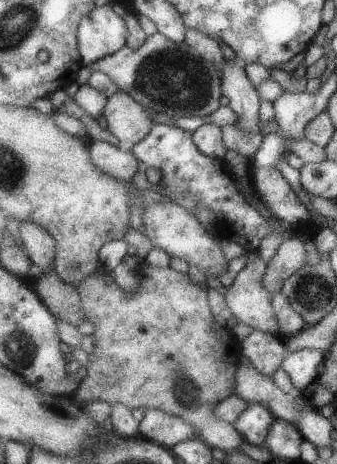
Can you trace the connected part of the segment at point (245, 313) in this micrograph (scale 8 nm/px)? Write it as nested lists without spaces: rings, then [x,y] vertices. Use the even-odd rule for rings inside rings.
[[[258,250],[247,253],[244,267],[236,273],[231,285],[223,289],[225,303],[230,313],[235,317],[236,323],[249,325],[253,330],[265,333],[276,333],[276,321],[272,314],[270,295],[261,285],[261,275],[265,268],[265,263]]]

